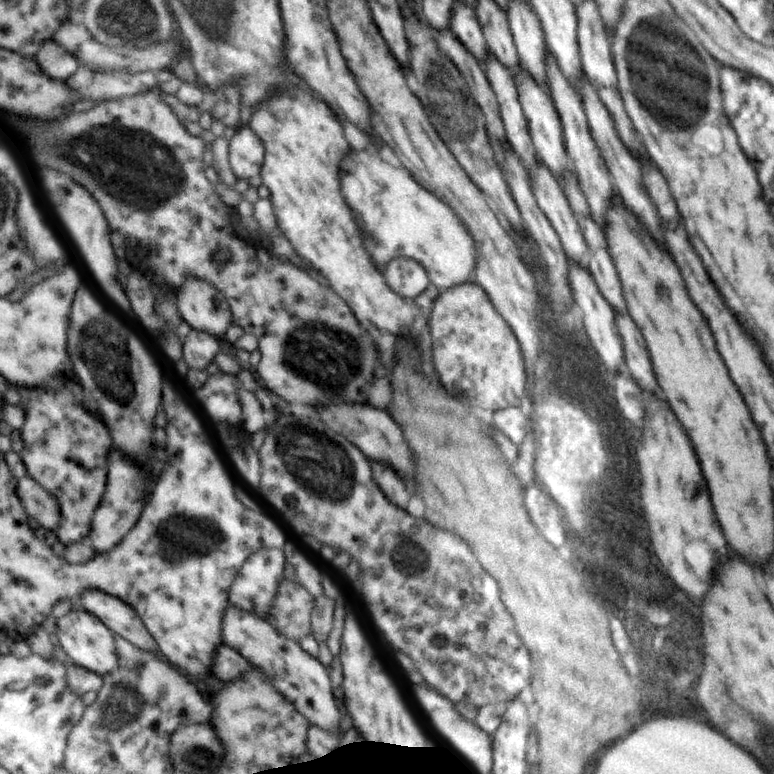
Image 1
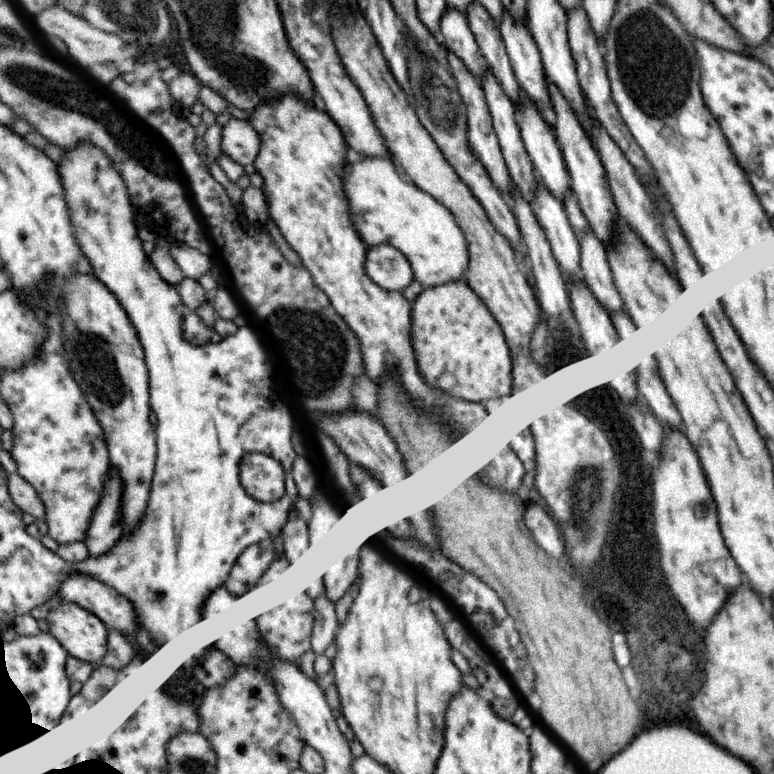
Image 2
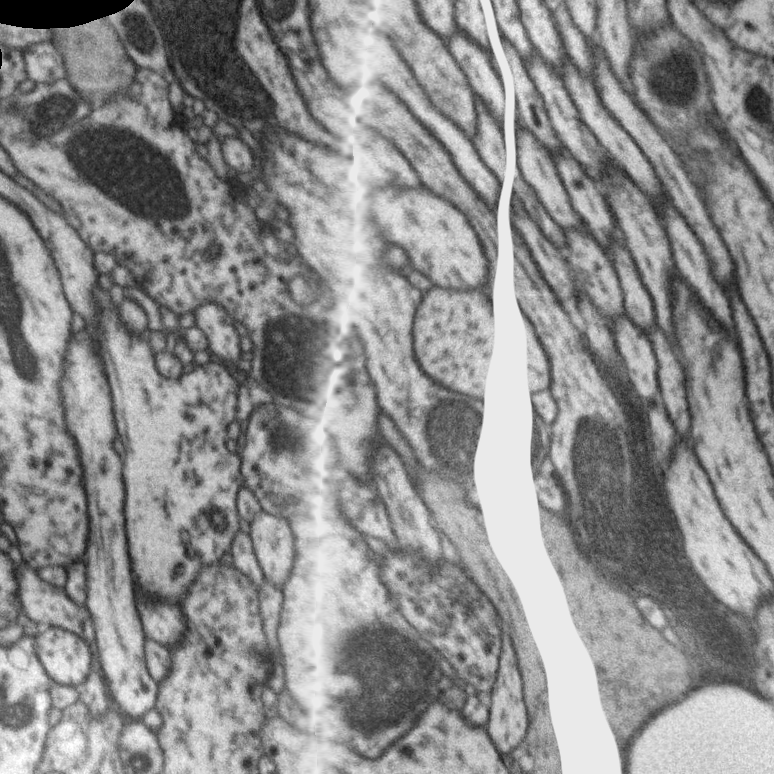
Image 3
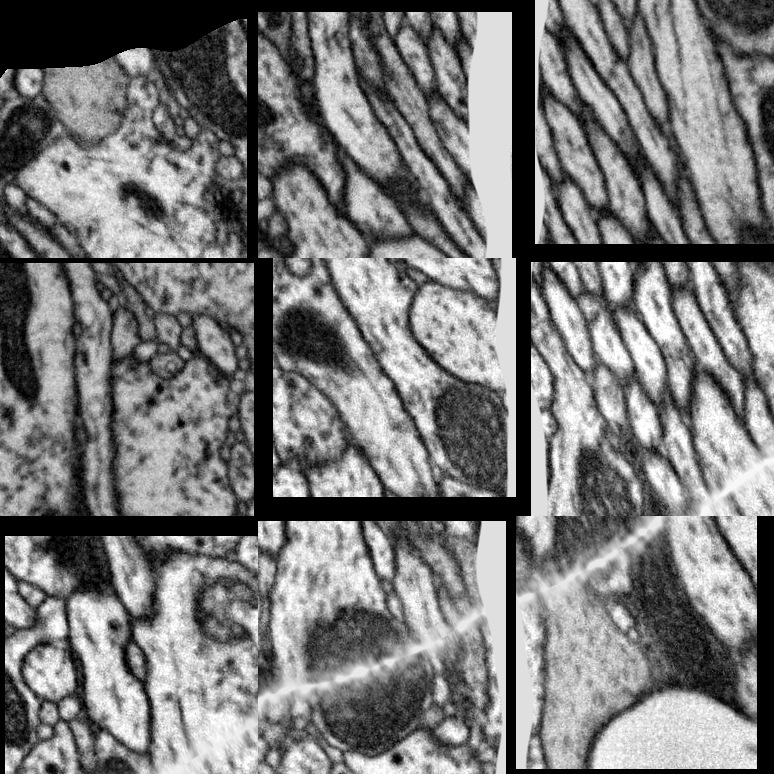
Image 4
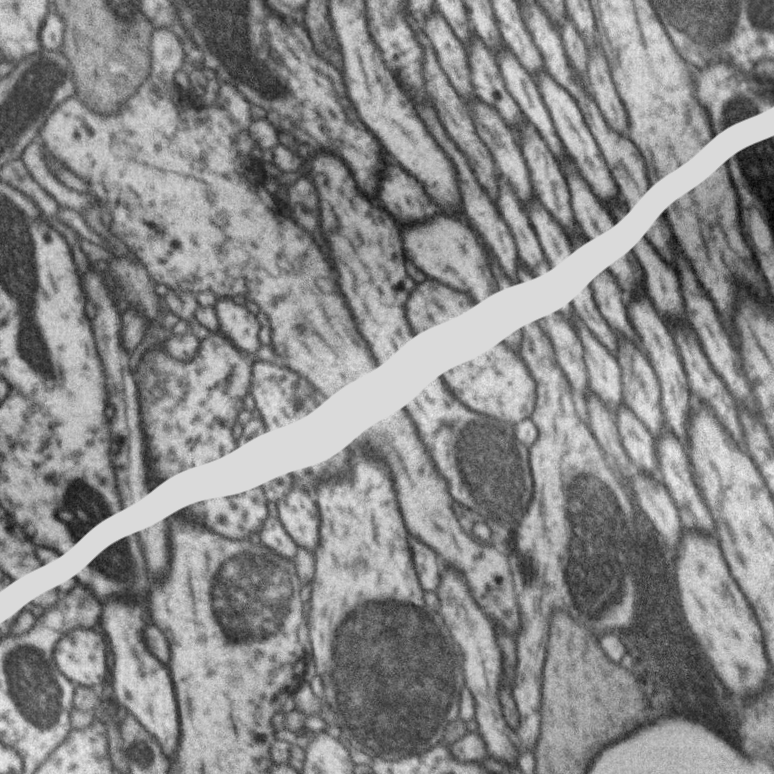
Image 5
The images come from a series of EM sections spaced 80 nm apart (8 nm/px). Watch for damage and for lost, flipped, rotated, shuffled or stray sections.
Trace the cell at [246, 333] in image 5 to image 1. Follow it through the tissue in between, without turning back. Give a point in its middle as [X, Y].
[205, 308]

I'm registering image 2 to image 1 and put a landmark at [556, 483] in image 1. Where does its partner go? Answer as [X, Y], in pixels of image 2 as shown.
[566, 498]

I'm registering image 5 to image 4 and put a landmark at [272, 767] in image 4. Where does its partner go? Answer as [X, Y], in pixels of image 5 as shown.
[297, 772]

